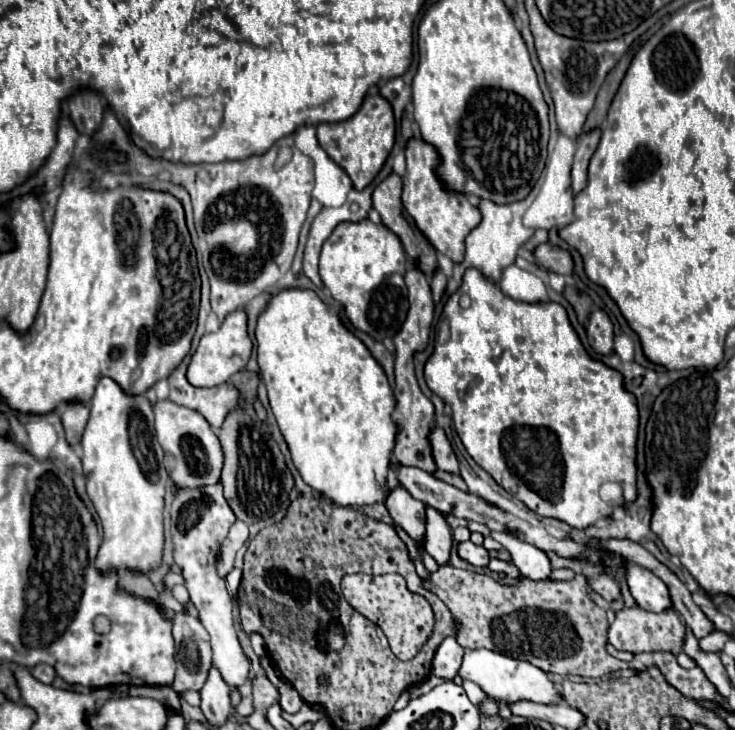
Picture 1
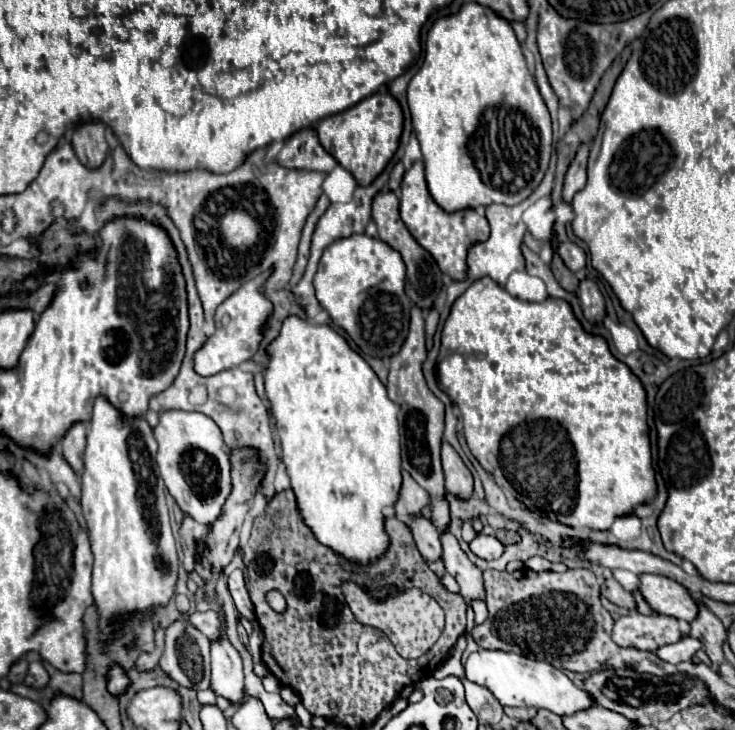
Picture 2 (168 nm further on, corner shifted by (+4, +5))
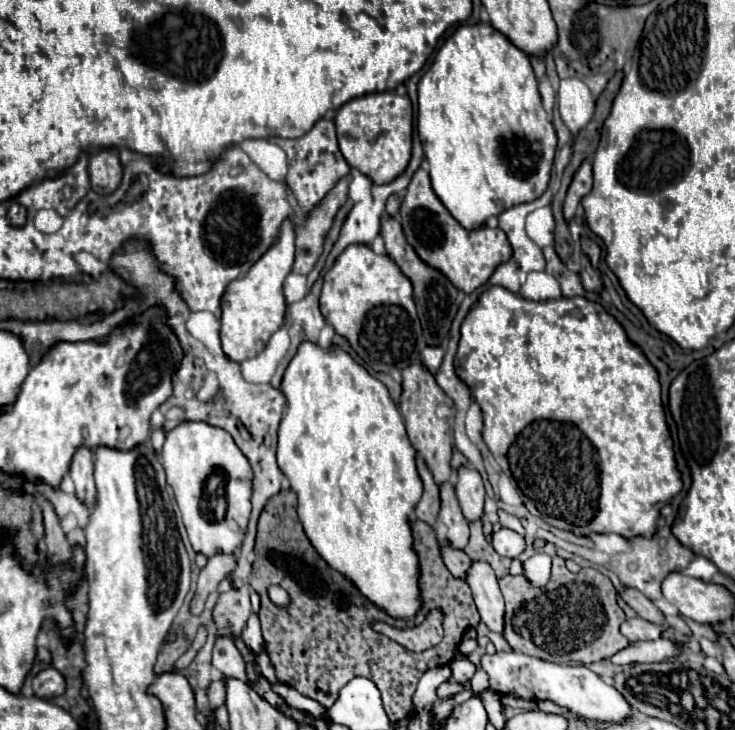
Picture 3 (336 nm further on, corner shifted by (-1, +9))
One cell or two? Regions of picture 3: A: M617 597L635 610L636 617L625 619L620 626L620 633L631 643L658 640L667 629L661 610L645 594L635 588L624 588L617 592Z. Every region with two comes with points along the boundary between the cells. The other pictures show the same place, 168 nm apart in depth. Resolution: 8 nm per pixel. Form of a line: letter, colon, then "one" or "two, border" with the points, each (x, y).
A: two, border (636, 615), (654, 623), (664, 623)

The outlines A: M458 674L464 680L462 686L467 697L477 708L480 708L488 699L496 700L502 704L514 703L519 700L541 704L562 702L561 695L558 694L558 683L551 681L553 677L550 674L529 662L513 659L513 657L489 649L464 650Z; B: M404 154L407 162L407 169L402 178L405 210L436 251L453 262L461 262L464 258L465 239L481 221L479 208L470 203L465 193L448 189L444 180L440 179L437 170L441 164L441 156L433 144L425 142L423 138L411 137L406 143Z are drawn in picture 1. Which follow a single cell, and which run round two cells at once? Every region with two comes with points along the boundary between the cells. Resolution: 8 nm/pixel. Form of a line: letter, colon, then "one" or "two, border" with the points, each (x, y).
A: two, border (464, 680), (468, 679), (476, 682), (492, 698)
B: one

